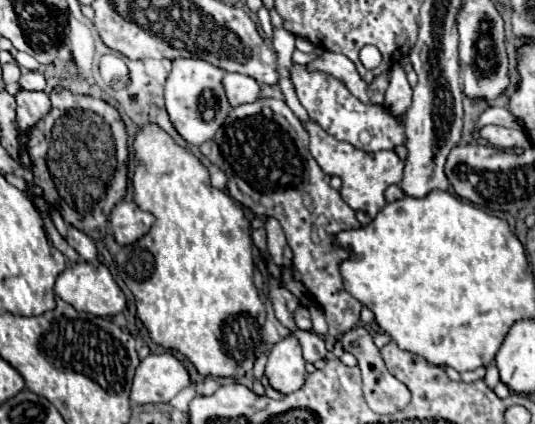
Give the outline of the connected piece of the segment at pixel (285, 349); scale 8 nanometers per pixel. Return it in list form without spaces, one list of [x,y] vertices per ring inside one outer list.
[[[293,334],[281,338],[269,352],[265,376],[269,386],[291,394],[297,392],[305,382],[305,360],[301,356],[301,344]]]

